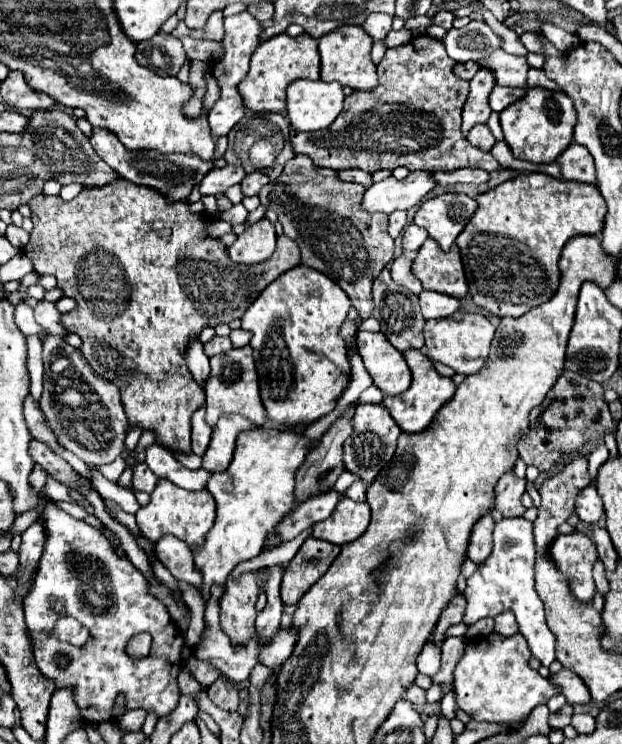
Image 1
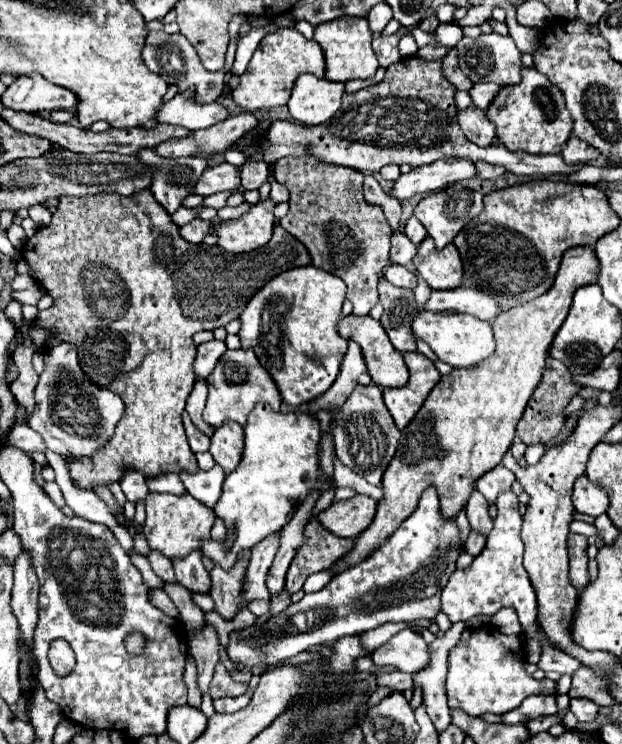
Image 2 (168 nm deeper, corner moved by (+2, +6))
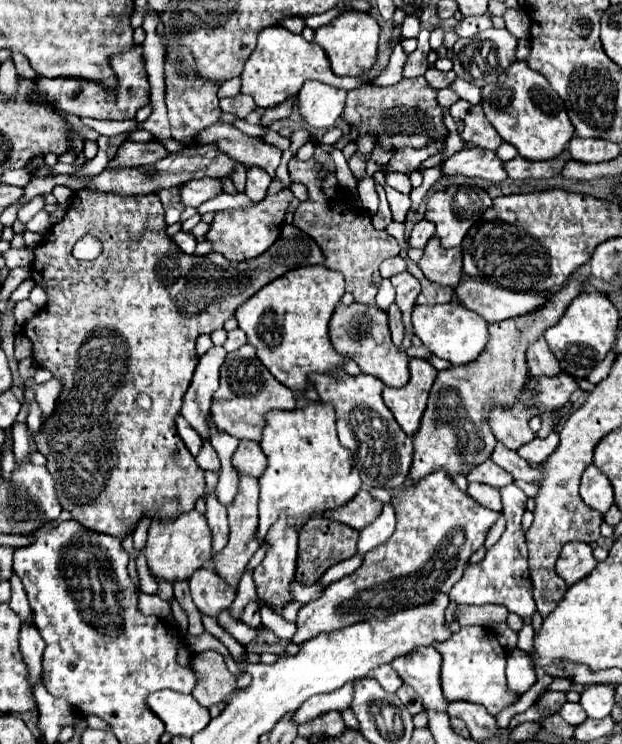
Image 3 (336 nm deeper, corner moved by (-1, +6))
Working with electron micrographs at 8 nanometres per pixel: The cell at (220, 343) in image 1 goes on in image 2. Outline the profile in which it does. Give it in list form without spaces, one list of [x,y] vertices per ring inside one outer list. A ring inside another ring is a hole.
[[[210,340],[210,342],[204,342],[198,346],[198,354],[196,354],[196,360],[194,360],[194,374],[196,374],[196,380],[206,380],[216,362],[220,360],[220,356],[226,352],[226,344],[220,342],[220,340]]]

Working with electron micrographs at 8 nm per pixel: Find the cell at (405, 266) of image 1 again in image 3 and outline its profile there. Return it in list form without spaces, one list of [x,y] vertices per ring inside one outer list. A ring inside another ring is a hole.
[[[401,272],[401,274],[395,274],[391,276],[391,284],[397,292],[397,306],[401,308],[403,312],[403,324],[405,328],[405,335],[400,350],[405,352],[410,346],[412,346],[413,340],[413,324],[411,324],[411,310],[413,310],[413,304],[419,296],[419,290],[421,290],[421,284],[419,280],[409,274],[409,272]]]

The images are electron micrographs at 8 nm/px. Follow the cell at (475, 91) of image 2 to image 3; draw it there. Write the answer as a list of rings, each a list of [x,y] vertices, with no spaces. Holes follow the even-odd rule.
[[[455,80],[451,84],[451,88],[459,94],[459,98],[463,98],[463,100],[467,100],[471,104],[479,104],[481,102],[481,90],[475,84],[467,82],[467,80]]]

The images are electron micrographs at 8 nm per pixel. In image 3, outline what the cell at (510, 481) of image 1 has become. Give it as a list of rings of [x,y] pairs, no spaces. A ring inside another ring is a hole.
[[[487,460],[487,462],[479,464],[477,468],[473,468],[469,472],[467,480],[469,482],[479,482],[479,484],[489,484],[493,488],[503,488],[503,486],[513,482],[513,476],[507,470],[499,468],[493,460]]]

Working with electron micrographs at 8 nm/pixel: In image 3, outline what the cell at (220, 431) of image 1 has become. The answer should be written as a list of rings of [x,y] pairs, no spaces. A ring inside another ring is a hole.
[[[239,440],[239,446],[235,454],[231,456],[231,464],[237,472],[243,472],[247,476],[259,478],[267,466],[265,454],[261,452],[259,444],[253,440]]]

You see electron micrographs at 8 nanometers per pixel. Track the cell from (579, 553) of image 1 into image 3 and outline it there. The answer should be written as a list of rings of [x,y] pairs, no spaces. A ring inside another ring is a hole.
[[[569,542],[569,544],[563,546],[561,556],[557,560],[557,574],[569,586],[573,586],[575,582],[589,576],[595,566],[597,566],[597,562],[593,558],[593,552],[591,552],[589,544],[585,544],[585,542]]]

